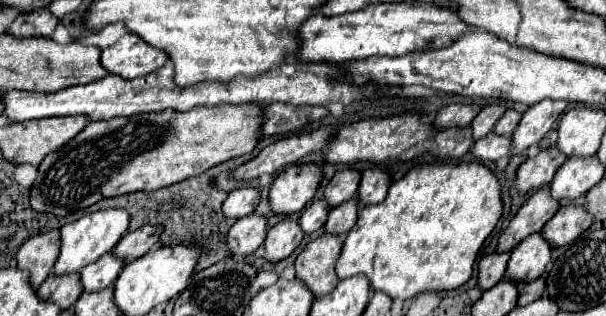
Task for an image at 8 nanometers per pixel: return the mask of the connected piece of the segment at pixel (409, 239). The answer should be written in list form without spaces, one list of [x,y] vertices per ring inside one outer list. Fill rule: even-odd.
[[[434,161],[434,163],[420,163],[416,167],[412,167],[404,177],[400,177],[398,181],[394,181],[390,185],[390,191],[386,195],[386,199],[382,203],[376,203],[376,205],[368,205],[368,207],[362,207],[360,213],[358,213],[358,221],[356,225],[350,229],[350,233],[346,235],[346,241],[344,241],[344,249],[338,257],[338,263],[336,263],[336,275],[340,279],[348,279],[352,275],[366,275],[370,279],[370,285],[372,285],[372,293],[374,291],[384,291],[386,295],[390,295],[392,299],[408,299],[408,297],[416,297],[418,293],[422,291],[452,291],[452,289],[458,289],[460,285],[464,285],[470,277],[472,277],[472,267],[474,267],[474,261],[476,261],[476,255],[484,243],[484,239],[492,233],[492,229],[496,227],[498,219],[502,217],[502,185],[498,181],[498,177],[482,163],[478,161],[462,161],[462,163],[442,163],[442,161]]]

